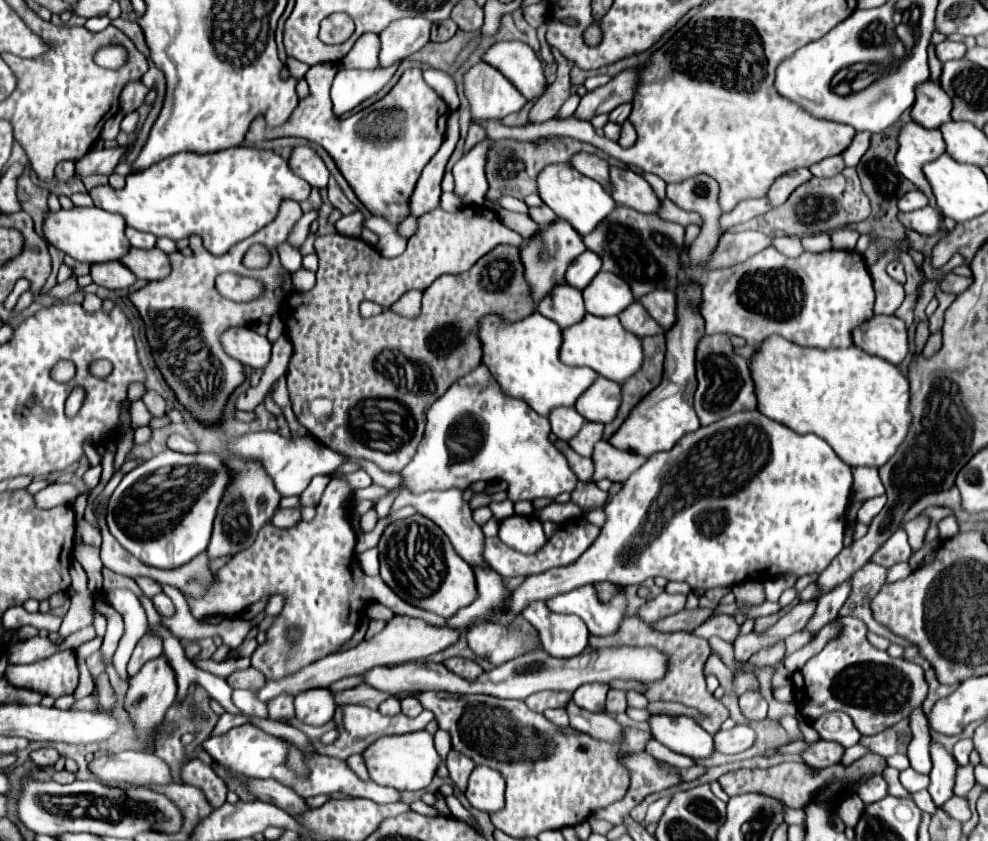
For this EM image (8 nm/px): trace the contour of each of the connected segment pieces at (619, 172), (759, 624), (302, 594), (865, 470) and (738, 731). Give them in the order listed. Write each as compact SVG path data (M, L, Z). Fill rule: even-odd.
M611 167L613 175L613 197L617 205L627 205L641 213L657 213L661 209L661 199L653 193L649 183L631 169Z
M777 611L777 613L773 613L773 615L767 615L767 617L759 617L759 619L755 619L755 631L757 633L765 633L765 629L769 629L775 621L779 621L783 617L783 613L781 611Z
M333 477L315 507L315 517L311 521L299 521L289 529L273 529L273 525L267 523L257 533L257 539L249 549L241 551L217 571L213 583L209 583L201 597L187 597L195 619L239 617L263 597L285 597L283 611L265 631L267 643L259 645L251 655L251 665L263 671L267 679L295 673L295 669L327 657L341 643L349 641L365 615L369 599L385 605L395 615L419 617L433 627L445 627L443 617L407 605L385 585L379 575L369 577L359 569L355 559L357 535L351 525L351 491L353 489L345 479ZM291 631L297 631L297 635L291 637Z
M855 467L853 469L853 501L865 501L877 495L885 493L885 487L881 485L879 471L873 467Z
M735 725L729 731L717 731L713 739L719 753L741 753L755 743L757 733L751 725Z

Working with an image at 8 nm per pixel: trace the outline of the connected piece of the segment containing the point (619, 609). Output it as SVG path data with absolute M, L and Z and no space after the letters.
M583 585L573 591L547 599L547 607L553 613L577 615L585 621L591 635L613 635L619 631L621 621L627 615L627 593L621 589L615 597L603 603L593 585Z

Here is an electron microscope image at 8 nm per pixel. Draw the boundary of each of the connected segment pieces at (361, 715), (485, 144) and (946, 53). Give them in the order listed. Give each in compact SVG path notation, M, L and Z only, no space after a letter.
M343 705L341 711L343 711L343 717L341 717L341 723L339 723L339 739L333 745L329 745L329 755L337 757L337 759L347 759L353 753L363 753L379 737L421 731L433 719L431 711L423 711L419 717L413 717L413 719L403 715L403 713L393 715L393 717L385 717L379 711L369 709L369 707L361 707L361 705Z
M483 139L473 149L469 149L455 165L455 193L463 199L465 205L483 205L487 193L487 155L491 149L491 141Z
M941 41L939 45L935 45L937 57L941 63L945 61L953 61L953 59L961 59L965 55L965 45L963 43L955 43L955 41Z

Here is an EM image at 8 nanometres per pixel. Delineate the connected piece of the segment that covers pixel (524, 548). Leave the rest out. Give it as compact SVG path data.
M511 515L507 519L503 519L499 523L499 539L523 553L523 555L531 555L531 553L537 553L543 545L545 545L545 535L543 535L543 529L541 529L541 521L533 515Z

